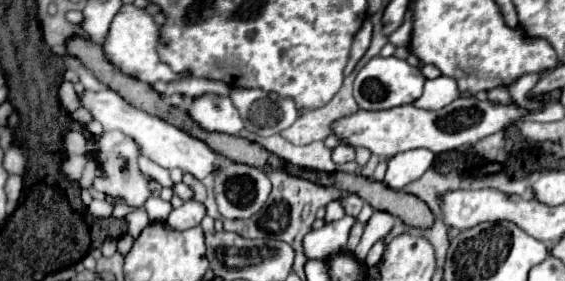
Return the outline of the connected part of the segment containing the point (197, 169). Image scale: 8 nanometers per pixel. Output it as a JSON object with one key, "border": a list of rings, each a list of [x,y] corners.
{"border":[[[103,88],[99,92],[85,90],[83,94],[77,94],[77,98],[81,102],[81,108],[85,108],[93,116],[93,120],[101,122],[101,126],[105,130],[121,130],[127,136],[135,138],[135,142],[139,142],[141,154],[163,168],[169,168],[169,170],[181,168],[183,172],[191,172],[195,178],[203,180],[205,176],[209,176],[217,168],[221,168],[221,164],[223,164],[223,156],[213,152],[205,142],[199,142],[197,138],[191,138],[187,132],[163,122],[161,118],[155,118],[155,116],[127,104],[123,98],[119,98],[119,94],[115,94],[109,88]]]}

